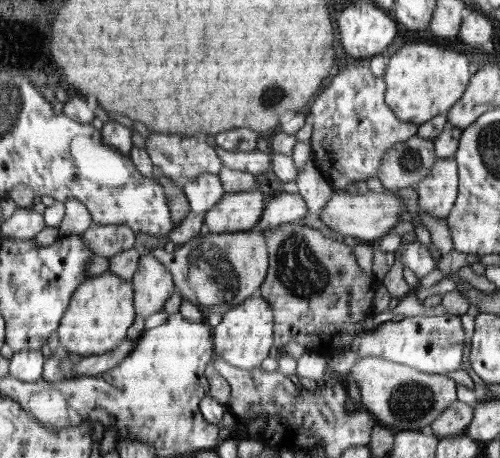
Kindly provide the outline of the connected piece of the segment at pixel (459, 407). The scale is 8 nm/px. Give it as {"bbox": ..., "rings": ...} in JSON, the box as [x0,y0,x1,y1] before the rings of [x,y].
{"bbox":[432,400,474,439],"rings":[[[459,400],[451,405],[432,423],[433,433],[438,439],[451,435],[461,435],[466,433],[468,425],[472,422],[474,409]]]}

